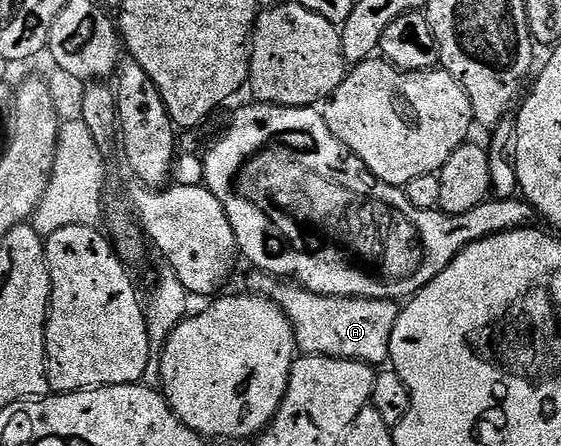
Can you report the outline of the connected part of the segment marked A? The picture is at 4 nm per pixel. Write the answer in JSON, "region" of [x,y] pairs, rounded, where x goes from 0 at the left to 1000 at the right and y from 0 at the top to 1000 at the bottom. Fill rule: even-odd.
{"region":[[[488,628],[480,666],[501,686],[524,729],[528,776],[540,796],[578,803],[624,803],[679,823],[695,800],[695,765],[709,724],[713,693],[708,675],[693,668],[601,668],[565,659],[537,637]]]}

